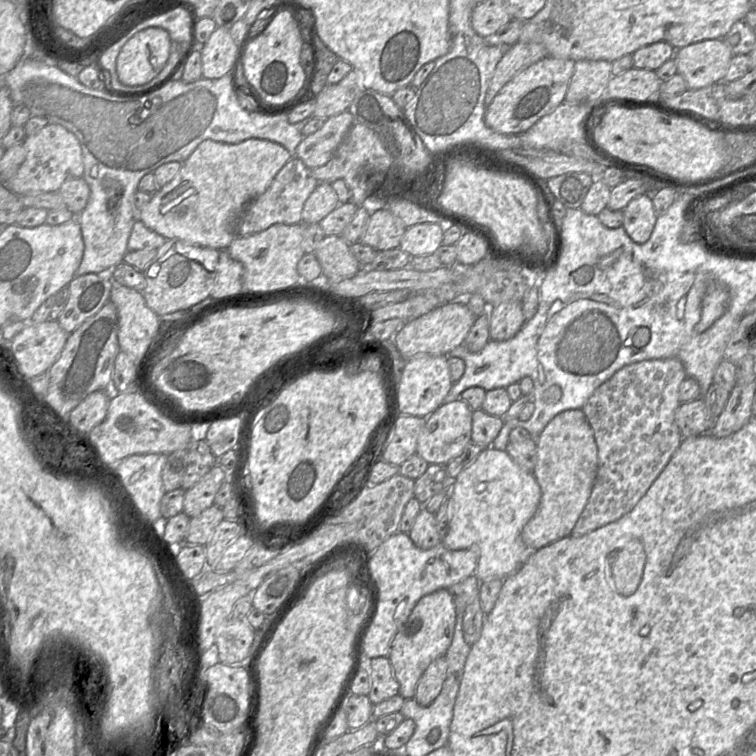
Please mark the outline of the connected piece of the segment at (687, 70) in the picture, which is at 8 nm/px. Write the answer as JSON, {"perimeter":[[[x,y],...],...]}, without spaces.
{"perimeter":[[[708,39],[675,49],[677,73],[680,74],[688,89],[700,89],[724,80],[733,54],[723,39]]]}

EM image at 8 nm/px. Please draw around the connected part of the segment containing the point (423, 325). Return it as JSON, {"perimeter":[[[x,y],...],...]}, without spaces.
{"perimeter":[[[454,300],[439,305],[405,325],[394,335],[394,342],[406,360],[419,353],[448,356],[450,351],[464,343],[476,318],[465,304],[465,300]]]}

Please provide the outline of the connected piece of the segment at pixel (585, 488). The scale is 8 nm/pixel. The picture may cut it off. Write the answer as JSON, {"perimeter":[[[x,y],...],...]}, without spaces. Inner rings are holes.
{"perimeter":[[[570,409],[557,414],[536,438],[536,447],[537,460],[532,474],[541,488],[541,499],[535,515],[521,533],[523,542],[534,550],[571,535],[590,497],[598,469],[598,452],[593,430],[581,409]]]}

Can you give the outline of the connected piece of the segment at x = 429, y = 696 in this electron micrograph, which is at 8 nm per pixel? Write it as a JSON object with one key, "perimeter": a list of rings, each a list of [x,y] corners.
{"perimeter":[[[446,657],[433,660],[422,674],[415,692],[415,700],[421,706],[430,705],[440,694],[447,676]]]}

